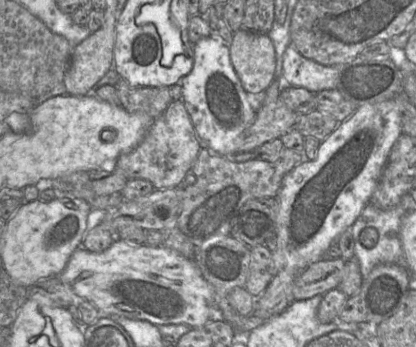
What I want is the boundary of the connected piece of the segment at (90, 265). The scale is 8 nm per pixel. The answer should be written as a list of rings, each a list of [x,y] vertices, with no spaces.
[[[115,239],[108,249],[95,253],[76,249],[59,275],[74,293],[92,302],[101,316],[146,320],[154,325],[186,324],[200,327],[210,320],[214,292],[196,262],[166,247]]]

